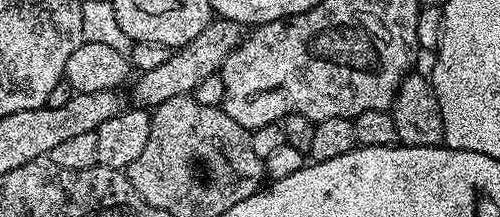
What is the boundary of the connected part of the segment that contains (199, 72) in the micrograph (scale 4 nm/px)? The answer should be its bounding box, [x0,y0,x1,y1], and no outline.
[133,18,244,109]

